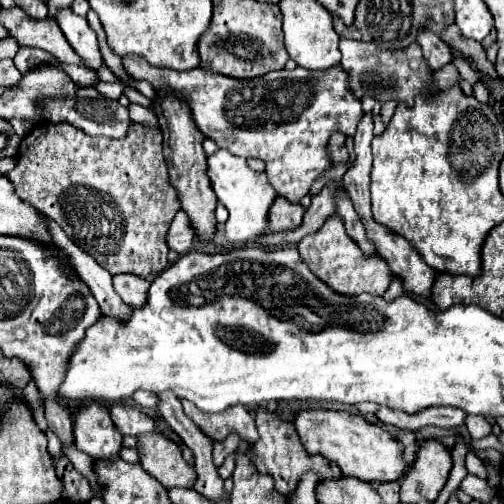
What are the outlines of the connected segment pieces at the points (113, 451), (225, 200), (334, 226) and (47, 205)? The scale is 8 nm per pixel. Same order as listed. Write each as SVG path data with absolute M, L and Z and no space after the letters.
M84 403L74 415L74 443L94 461L116 459L122 447L122 435L110 419L108 407Z
M218 149L214 155L208 157L208 179L218 195L218 201L230 211L226 221L226 239L228 241L252 241L258 237L266 227L266 213L276 199L276 191L266 179L266 173L252 171L244 157L236 157L226 149Z
M330 217L320 227L318 233L304 237L298 243L298 251L300 251L300 257L304 259L304 263L308 263L308 269L318 279L324 279L324 283L328 283L328 287L332 287L340 295L360 295L360 293L384 295L384 291L388 289L388 285L392 281L386 261L378 259L378 257L366 259L362 255L362 251L358 249L358 245L346 235L344 225L340 223L338 217Z
M38 123L20 143L16 167L6 175L20 199L56 219L72 243L82 245L110 275L132 273L144 279L158 275L168 265L166 233L180 209L178 193L170 185L166 161L162 157L162 133L156 127L132 123L124 139L92 137L68 123Z

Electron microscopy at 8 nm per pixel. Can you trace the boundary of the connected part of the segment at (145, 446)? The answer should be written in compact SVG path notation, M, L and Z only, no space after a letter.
M156 431L148 435L138 435L136 439L142 469L156 477L166 489L194 485L196 471L184 461L180 447L172 439Z

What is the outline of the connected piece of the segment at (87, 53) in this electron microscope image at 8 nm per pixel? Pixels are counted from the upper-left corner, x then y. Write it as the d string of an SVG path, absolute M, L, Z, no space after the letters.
M62 9L56 17L62 33L66 35L68 43L72 45L72 49L80 55L80 59L84 59L84 63L88 63L88 67L92 71L98 71L104 65L100 47L98 47L98 39L96 33L90 29L88 21L84 17L72 15L70 9Z

